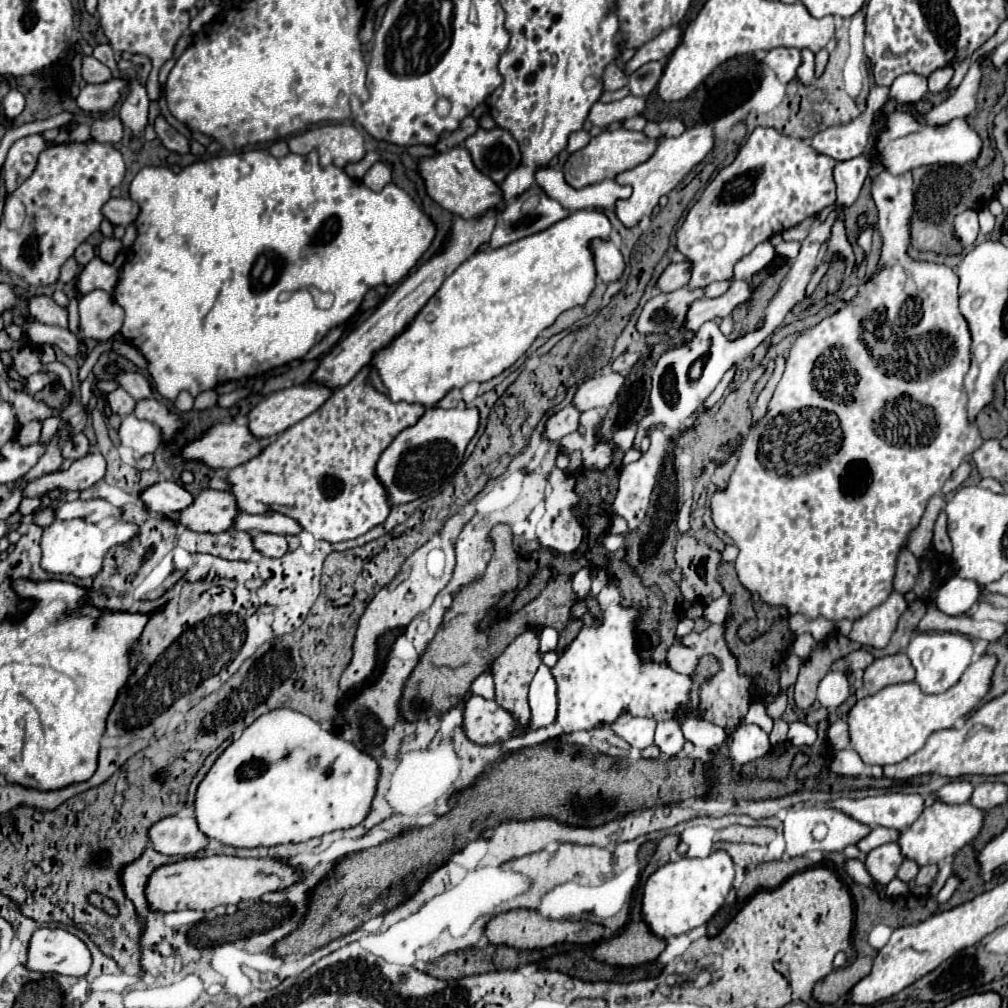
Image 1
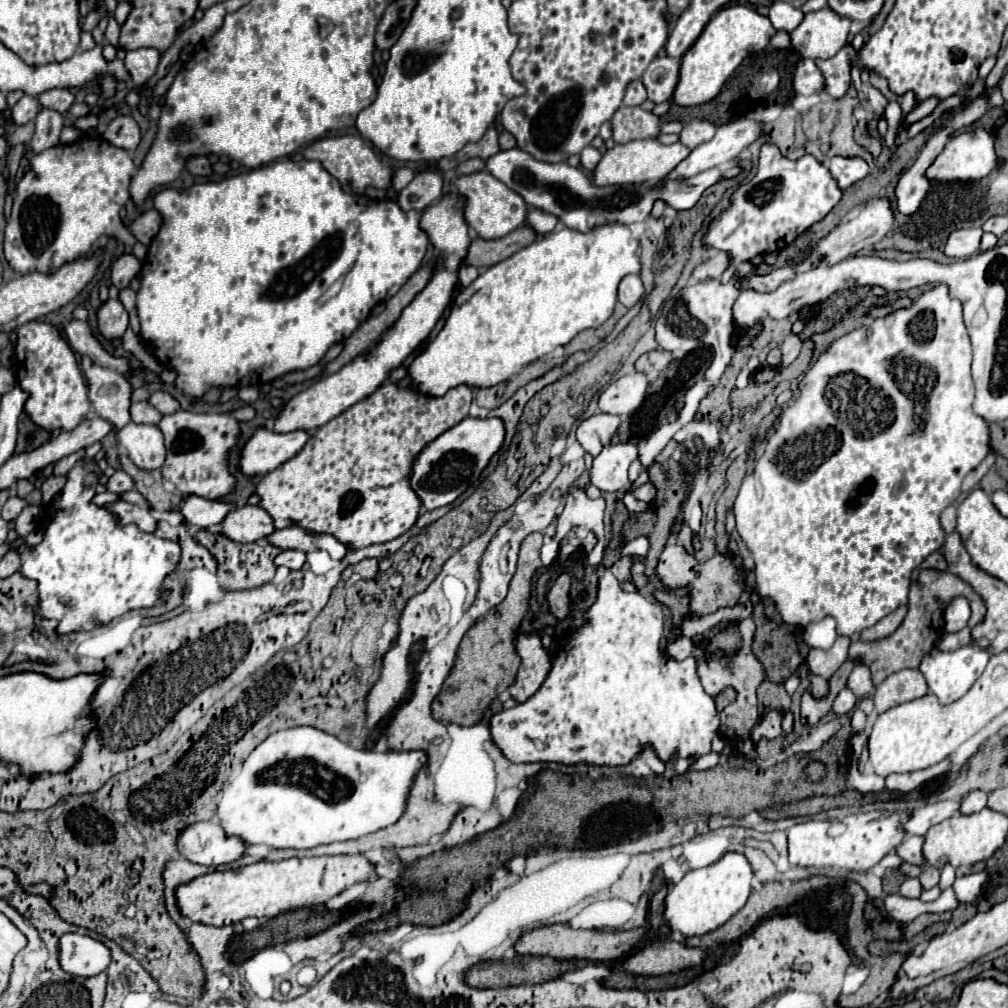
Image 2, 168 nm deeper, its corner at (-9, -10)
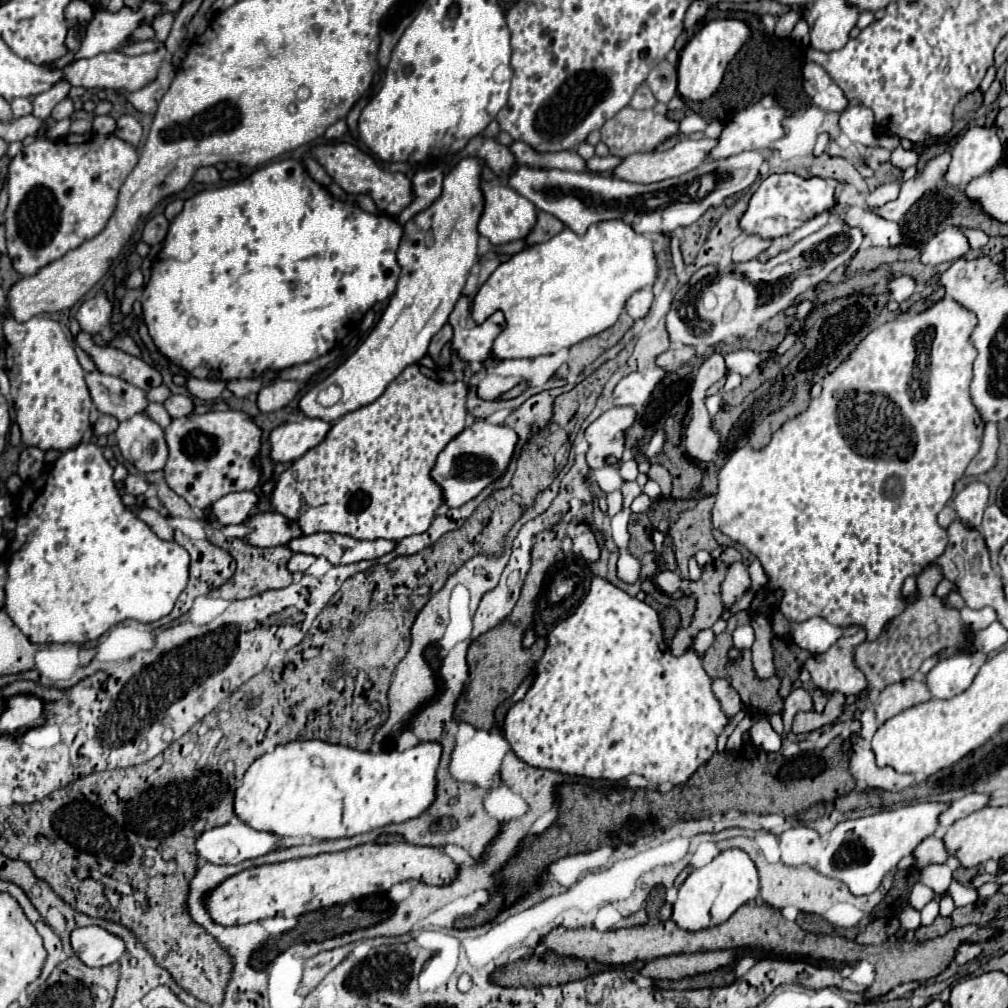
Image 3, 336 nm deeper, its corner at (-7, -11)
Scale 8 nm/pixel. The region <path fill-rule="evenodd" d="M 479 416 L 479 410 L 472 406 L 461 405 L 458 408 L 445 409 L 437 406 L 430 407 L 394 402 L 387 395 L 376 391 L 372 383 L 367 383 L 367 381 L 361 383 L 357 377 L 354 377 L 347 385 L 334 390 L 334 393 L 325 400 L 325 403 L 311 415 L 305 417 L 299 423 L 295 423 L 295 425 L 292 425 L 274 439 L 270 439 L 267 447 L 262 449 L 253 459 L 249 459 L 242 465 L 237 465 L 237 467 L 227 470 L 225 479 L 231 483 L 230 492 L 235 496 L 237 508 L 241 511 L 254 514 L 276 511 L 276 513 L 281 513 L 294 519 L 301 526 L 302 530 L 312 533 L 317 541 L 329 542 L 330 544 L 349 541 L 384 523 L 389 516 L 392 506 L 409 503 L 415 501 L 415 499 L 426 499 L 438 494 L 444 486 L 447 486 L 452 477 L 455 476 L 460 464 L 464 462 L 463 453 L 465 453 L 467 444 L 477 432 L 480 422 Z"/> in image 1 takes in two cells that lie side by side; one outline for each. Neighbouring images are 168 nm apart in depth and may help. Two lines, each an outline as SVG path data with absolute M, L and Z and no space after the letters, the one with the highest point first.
M354 377L347 385L334 390L311 415L270 439L267 447L253 459L227 470L225 479L231 483L230 492L235 496L237 508L254 514L276 511L291 517L317 541L334 544L360 537L384 523L392 507L375 474L381 452L400 431L417 423L423 412L424 405L394 402L376 391L372 383L361 383Z
M461 405L451 409L424 406L423 415L417 423L400 431L375 464L375 474L385 489L389 503L395 506L415 499L423 500L447 486L464 462L463 453L477 432L479 416L479 410L472 406Z

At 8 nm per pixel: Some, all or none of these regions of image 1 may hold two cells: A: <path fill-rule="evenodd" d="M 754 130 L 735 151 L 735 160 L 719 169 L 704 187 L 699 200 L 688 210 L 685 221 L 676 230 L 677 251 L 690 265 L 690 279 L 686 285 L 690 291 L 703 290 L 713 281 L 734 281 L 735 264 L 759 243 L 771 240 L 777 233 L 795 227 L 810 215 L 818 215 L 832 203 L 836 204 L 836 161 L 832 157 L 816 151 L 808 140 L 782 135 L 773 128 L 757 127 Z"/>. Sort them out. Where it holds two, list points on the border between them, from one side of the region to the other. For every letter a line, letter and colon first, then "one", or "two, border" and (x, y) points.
A: one

